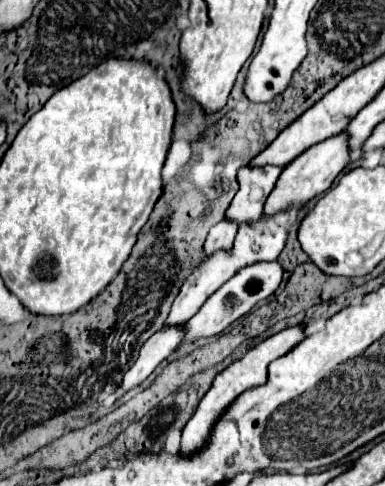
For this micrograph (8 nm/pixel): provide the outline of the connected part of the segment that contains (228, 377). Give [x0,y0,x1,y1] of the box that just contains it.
[182,326,304,454]

